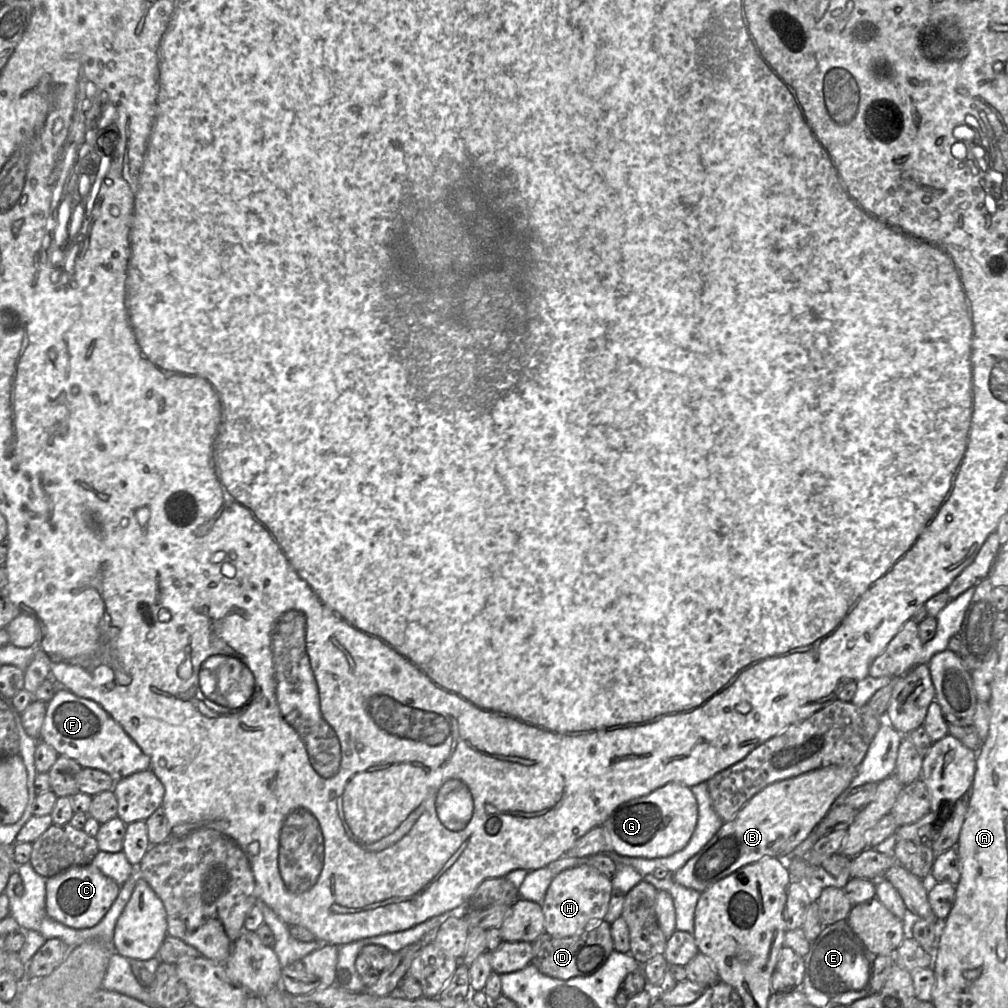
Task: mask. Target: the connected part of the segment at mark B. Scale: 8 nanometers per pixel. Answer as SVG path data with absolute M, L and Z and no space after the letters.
M831 765L766 786L732 820L724 822L709 842L683 867L673 872L671 878L684 887L702 892L739 868L764 857L784 858L786 861L848 788L856 770L857 767Z

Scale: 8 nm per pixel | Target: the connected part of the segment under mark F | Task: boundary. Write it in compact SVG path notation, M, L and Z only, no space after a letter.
M65 688L58 689L47 703L40 740L53 747L59 755L75 760L83 768L102 770L115 781L150 769L149 756L101 705Z

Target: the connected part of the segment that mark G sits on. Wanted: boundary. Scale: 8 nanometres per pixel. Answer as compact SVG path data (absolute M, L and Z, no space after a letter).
M667 783L616 808L605 820L610 850L621 856L658 858L683 849L698 820L698 804L692 790L680 783Z

